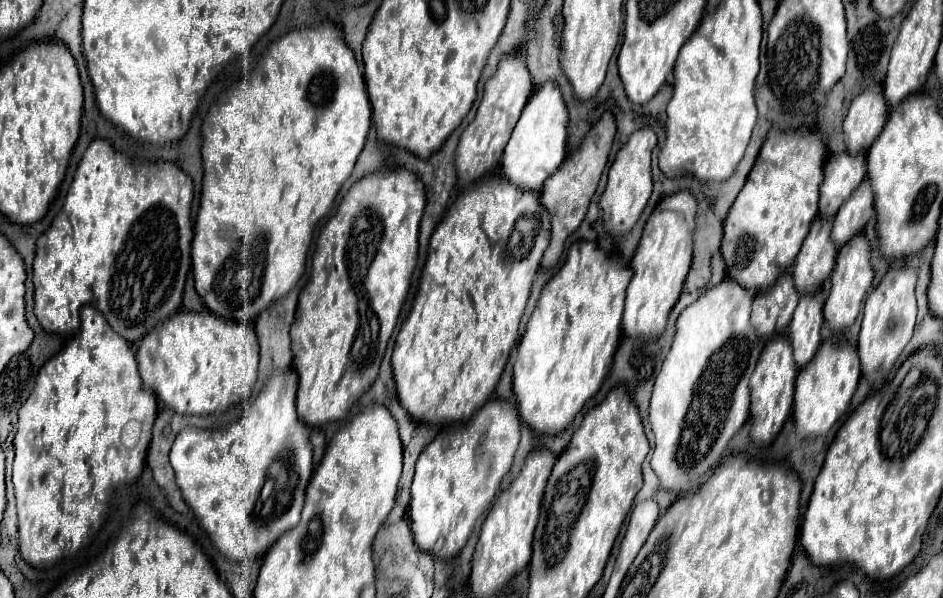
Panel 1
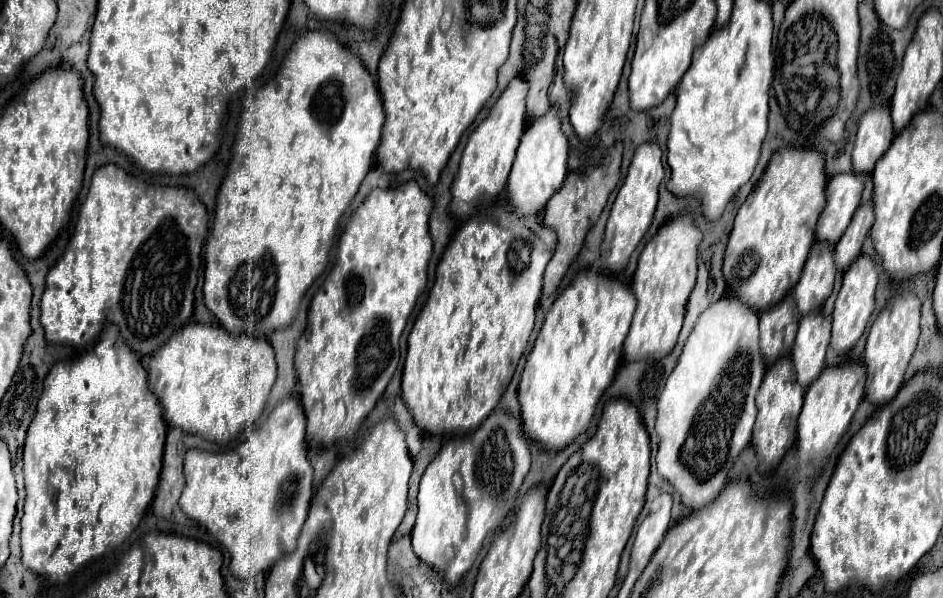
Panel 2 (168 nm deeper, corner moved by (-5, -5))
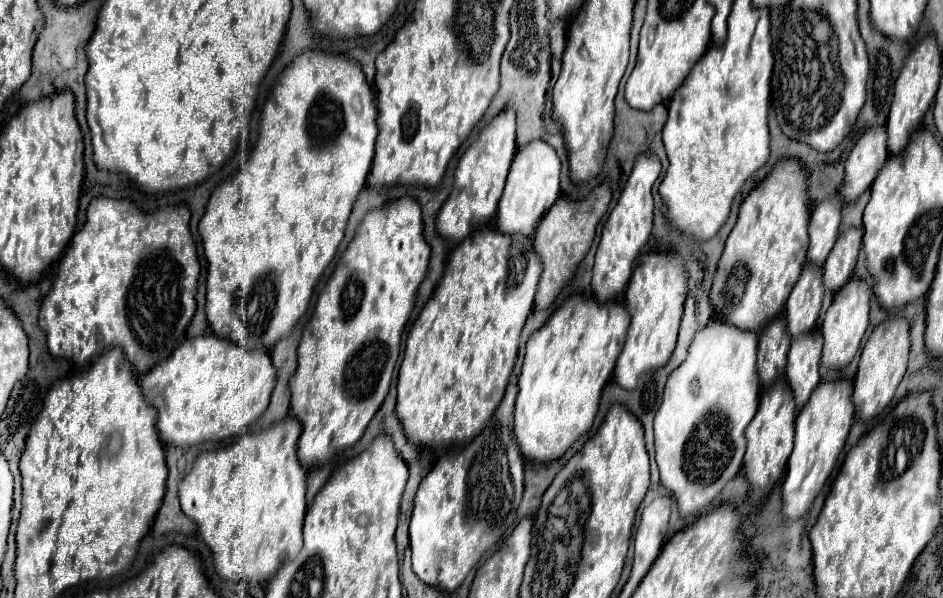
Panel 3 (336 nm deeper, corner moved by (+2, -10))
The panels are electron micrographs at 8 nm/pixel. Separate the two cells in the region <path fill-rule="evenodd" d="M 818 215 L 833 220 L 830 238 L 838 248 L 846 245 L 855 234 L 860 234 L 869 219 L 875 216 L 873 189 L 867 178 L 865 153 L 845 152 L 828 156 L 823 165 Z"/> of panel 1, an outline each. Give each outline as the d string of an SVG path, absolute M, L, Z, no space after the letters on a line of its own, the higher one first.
M865 153L828 156L820 185L819 216L833 220L841 205L867 178Z
M865 178L833 218L830 235L832 242L838 248L846 245L855 234L860 234L864 230L866 223L873 216L875 216L873 189L869 178Z

